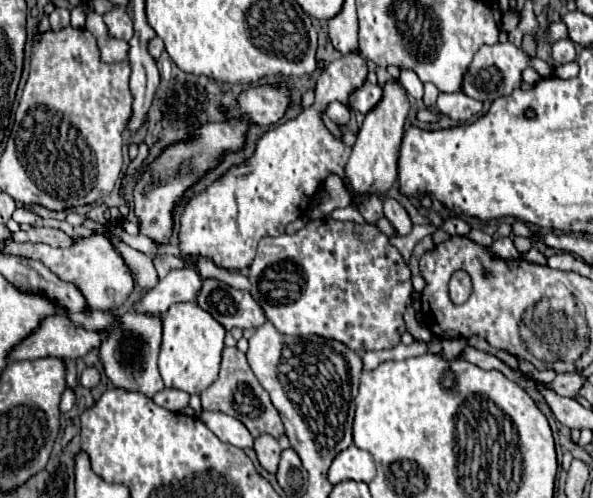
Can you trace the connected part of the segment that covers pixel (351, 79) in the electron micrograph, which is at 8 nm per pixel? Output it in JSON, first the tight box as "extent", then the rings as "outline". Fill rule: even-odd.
{"extent":[180,54,368,270],"outline":[[[344,54],[324,68],[316,82],[316,102],[310,108],[306,108],[296,120],[268,130],[258,142],[250,166],[240,166],[228,172],[206,192],[186,204],[180,226],[182,254],[212,258],[226,270],[248,268],[254,260],[260,238],[280,236],[290,222],[300,218],[330,172],[344,176],[350,148],[326,130],[320,114],[334,100],[348,106],[348,94],[364,84],[366,74],[368,68],[360,54]]]}

